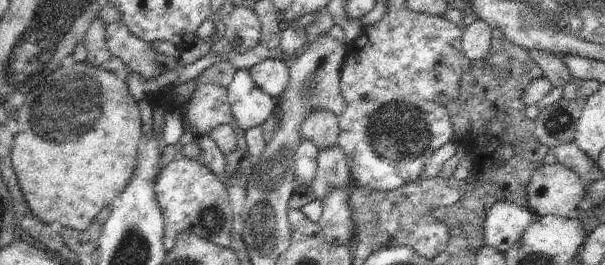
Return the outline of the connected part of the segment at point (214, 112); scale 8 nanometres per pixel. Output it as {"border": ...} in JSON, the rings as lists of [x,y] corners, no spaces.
{"border":[[[213,83],[199,85],[193,91],[193,95],[187,101],[186,106],[186,117],[183,120],[186,120],[187,128],[192,130],[195,139],[210,137],[211,131],[217,125],[232,124],[234,121],[232,108],[228,101],[228,89],[221,87],[221,85],[215,85]]]}

